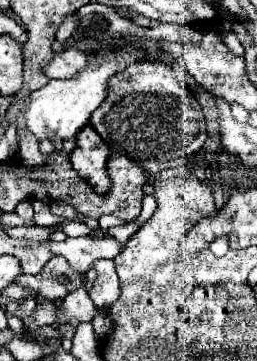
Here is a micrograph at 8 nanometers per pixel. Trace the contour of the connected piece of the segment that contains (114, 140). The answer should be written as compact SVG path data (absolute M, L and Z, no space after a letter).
M137 62L109 78L107 98L91 114L89 122L115 154L123 152L131 160L177 160L199 152L207 140L201 106L177 82L175 70L161 62Z

